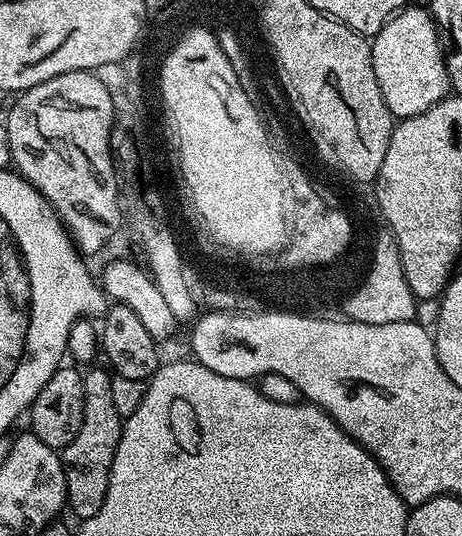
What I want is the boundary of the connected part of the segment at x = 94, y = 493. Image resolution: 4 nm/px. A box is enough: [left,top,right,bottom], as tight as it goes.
[60,369,123,520]

